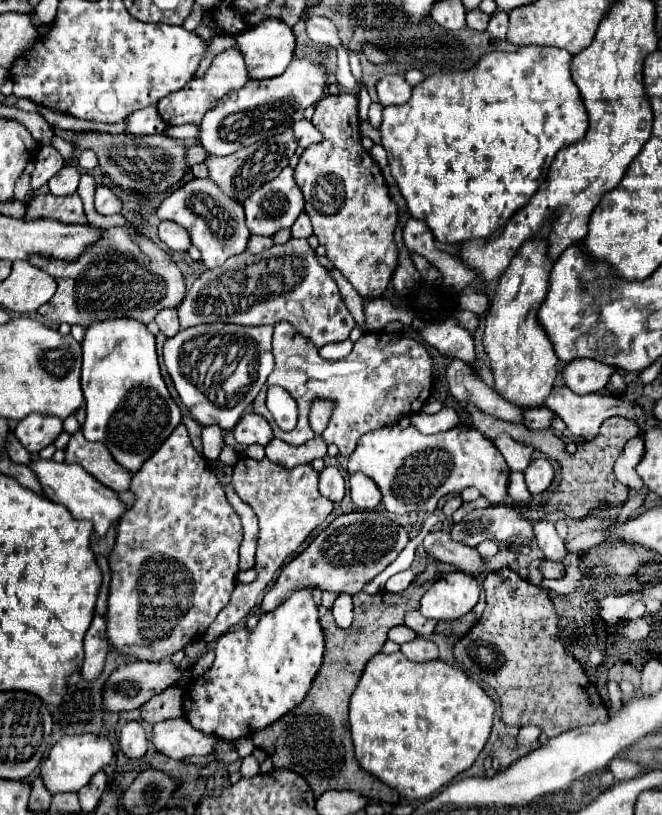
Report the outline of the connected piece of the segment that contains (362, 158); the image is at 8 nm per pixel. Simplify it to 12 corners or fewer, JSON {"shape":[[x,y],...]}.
{"shape":[[326,95],[294,179],[330,263],[364,299],[396,267],[396,205],[358,99]]}

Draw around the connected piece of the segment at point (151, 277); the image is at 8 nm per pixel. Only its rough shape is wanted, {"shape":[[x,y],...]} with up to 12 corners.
{"shape":[[132,227],[78,261],[28,263],[58,283],[38,309],[88,329],[148,325],[186,295],[176,261]]}

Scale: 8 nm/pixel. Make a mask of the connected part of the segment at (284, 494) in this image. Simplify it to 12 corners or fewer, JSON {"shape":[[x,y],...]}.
{"shape":[[242,457],[232,487],[258,521],[256,579],[204,633],[212,643],[258,603],[332,513],[310,465]]}

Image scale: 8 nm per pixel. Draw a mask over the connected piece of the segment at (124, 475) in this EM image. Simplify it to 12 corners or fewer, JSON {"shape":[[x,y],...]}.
{"shape":[[70,437],[64,463],[82,465],[116,493],[132,475],[114,463],[106,445]]}

